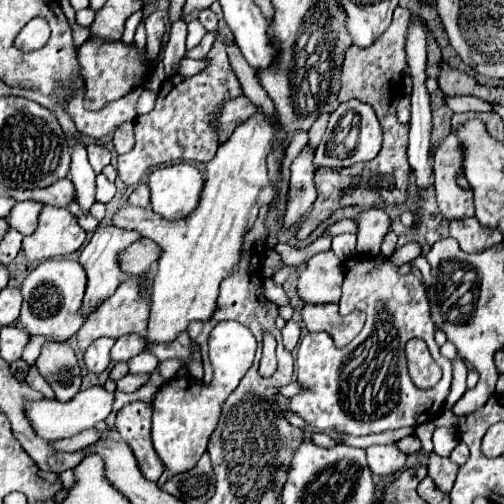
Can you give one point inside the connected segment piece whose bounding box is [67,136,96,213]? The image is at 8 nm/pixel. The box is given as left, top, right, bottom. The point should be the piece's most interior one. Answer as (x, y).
(83, 176)

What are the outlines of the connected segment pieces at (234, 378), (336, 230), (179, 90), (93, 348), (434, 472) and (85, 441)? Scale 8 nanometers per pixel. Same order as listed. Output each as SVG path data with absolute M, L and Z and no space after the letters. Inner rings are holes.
M221 322L221 324L217 324L213 328L211 336L209 336L209 356L211 356L211 364L213 364L213 380L211 380L211 384L203 384L203 382L197 382L193 378L171 378L157 392L157 396L153 400L153 430L151 430L151 438L153 438L153 448L155 448L157 456L161 458L163 466L171 474L187 472L203 456L203 452L207 450L207 440L209 440L213 428L217 426L221 404L223 404L225 396L229 396L229 392L233 392L233 386L239 384L239 378L245 376L245 372L253 364L255 348L257 348L255 336L251 334L251 330L247 326L243 326L239 322Z
M339 220L339 222L331 224L331 226L327 226L323 236L337 236L337 234L345 234L345 232L351 232L351 234L357 232L355 220Z
M219 18L219 36L207 54L207 68L191 78L171 78L161 86L155 108L149 114L135 118L135 148L129 154L119 156L117 172L125 184L137 184L153 166L169 162L209 162L213 160L219 136L213 120L221 114L227 100L243 96L241 82L231 68L227 44L231 32L223 18Z
M99 338L85 350L85 366L89 372L103 372L109 366L109 350L115 344L113 338Z
M435 452L429 454L429 464L427 464L427 470L429 470L429 478L435 482L435 486L449 494L451 492L451 486L455 482L455 476L457 476L457 464L453 464L449 458L441 458L437 456Z
M85 430L85 432L77 434L77 436L69 438L69 440L53 442L53 448L59 450L59 452L77 452L77 450L89 446L89 444L95 444L99 440L99 436L101 436L99 430Z

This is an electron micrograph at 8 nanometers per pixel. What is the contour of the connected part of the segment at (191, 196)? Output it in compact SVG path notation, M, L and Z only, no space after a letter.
M191 164L157 168L149 176L151 208L163 218L179 220L193 214L205 186L203 174Z

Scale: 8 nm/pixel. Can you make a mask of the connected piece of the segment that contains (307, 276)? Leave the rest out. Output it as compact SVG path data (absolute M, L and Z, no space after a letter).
M329 250L319 252L311 260L307 260L305 268L299 274L299 296L309 304L327 304L339 302L341 284L345 278L343 262Z

